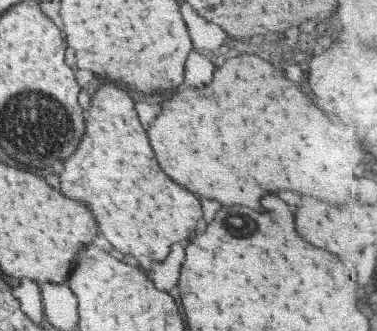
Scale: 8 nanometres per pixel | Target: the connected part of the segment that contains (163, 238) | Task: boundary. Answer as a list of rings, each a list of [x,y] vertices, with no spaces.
[[[104,84],[96,92],[86,118],[86,134],[80,148],[64,162],[60,182],[62,194],[86,202],[104,238],[116,250],[140,254],[142,268],[162,262],[170,254],[170,246],[186,240],[202,218],[200,200],[160,170],[132,98],[112,84]]]

